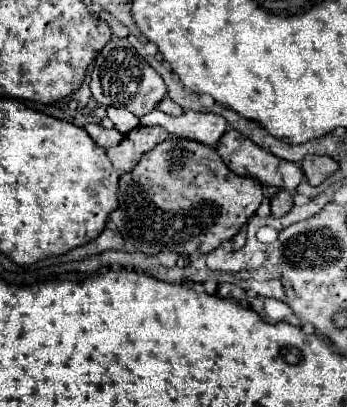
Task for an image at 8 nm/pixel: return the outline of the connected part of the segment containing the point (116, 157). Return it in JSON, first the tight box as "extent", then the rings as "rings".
{"extent":[107,127,169,173],"rings":[[[135,127],[123,137],[119,145],[107,149],[107,157],[111,159],[117,171],[129,173],[133,171],[133,165],[137,165],[143,153],[147,153],[149,149],[155,149],[161,141],[167,141],[167,139],[169,139],[169,133],[161,127]]]}

